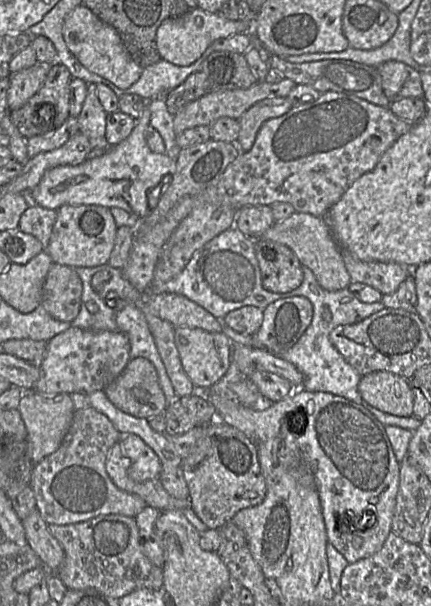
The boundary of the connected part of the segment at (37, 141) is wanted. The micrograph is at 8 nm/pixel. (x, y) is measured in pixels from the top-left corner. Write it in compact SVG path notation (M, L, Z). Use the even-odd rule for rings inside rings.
M69 116L57 129L27 139L27 153L30 158L42 152L52 151L71 139L79 132L77 117Z

